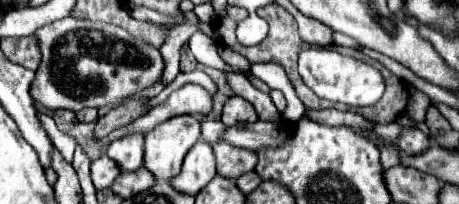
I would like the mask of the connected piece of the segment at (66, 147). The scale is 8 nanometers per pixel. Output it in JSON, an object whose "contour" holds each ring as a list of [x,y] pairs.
{"contour":[[[39,114],[39,120],[43,122],[43,126],[45,126],[47,134],[51,134],[51,140],[53,140],[53,142],[55,142],[55,146],[59,148],[59,154],[63,156],[63,160],[71,162],[71,160],[73,160],[75,146],[77,146],[77,142],[73,140],[73,136],[59,132],[59,128],[57,128],[57,126],[55,126],[55,122],[53,122],[53,118],[51,118],[51,116],[47,116],[47,114]]]}

